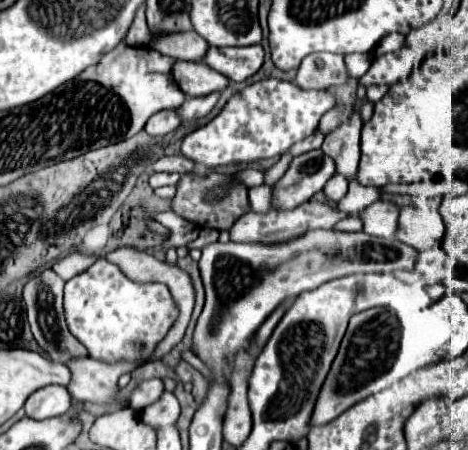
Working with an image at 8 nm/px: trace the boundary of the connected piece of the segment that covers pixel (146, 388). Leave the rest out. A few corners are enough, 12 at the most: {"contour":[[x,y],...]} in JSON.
{"contour":[[161,379],[143,381],[131,395],[135,411],[145,409],[165,391]]}

